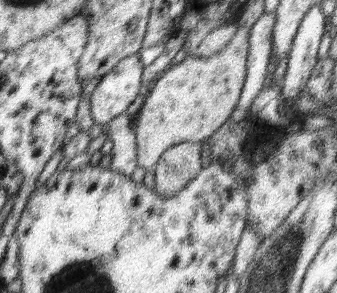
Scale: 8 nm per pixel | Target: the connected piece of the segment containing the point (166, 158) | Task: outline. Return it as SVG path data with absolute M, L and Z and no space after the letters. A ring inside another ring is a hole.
M185 142L166 150L156 162L155 189L158 196L170 198L177 193L202 169L200 152L202 143Z

